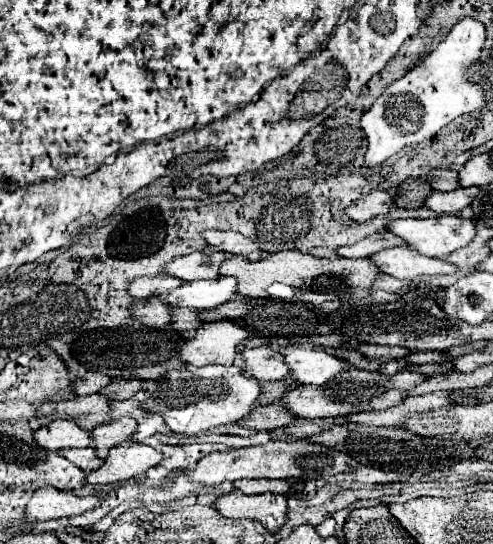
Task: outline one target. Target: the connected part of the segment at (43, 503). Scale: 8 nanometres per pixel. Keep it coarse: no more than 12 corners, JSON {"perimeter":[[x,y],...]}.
{"perimeter":[[54,487],[34,491],[26,517],[36,521],[80,515],[102,493],[76,497]]}

